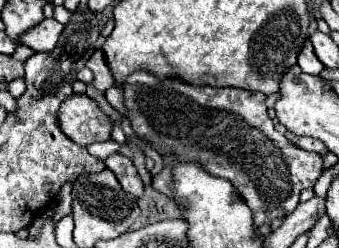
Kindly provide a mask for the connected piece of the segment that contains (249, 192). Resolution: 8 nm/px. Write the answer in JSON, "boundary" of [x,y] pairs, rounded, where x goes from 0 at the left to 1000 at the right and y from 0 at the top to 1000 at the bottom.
{"boundary":[[[398,282],[363,331],[363,387],[398,540],[440,565],[469,621],[516,613],[540,645],[593,653],[617,702],[681,726],[746,847],[758,911],[858,863],[882,823],[882,774],[923,758],[947,710],[953,637],[882,597],[811,524],[776,379],[581,347],[510,306],[475,315],[434,282]]]}

